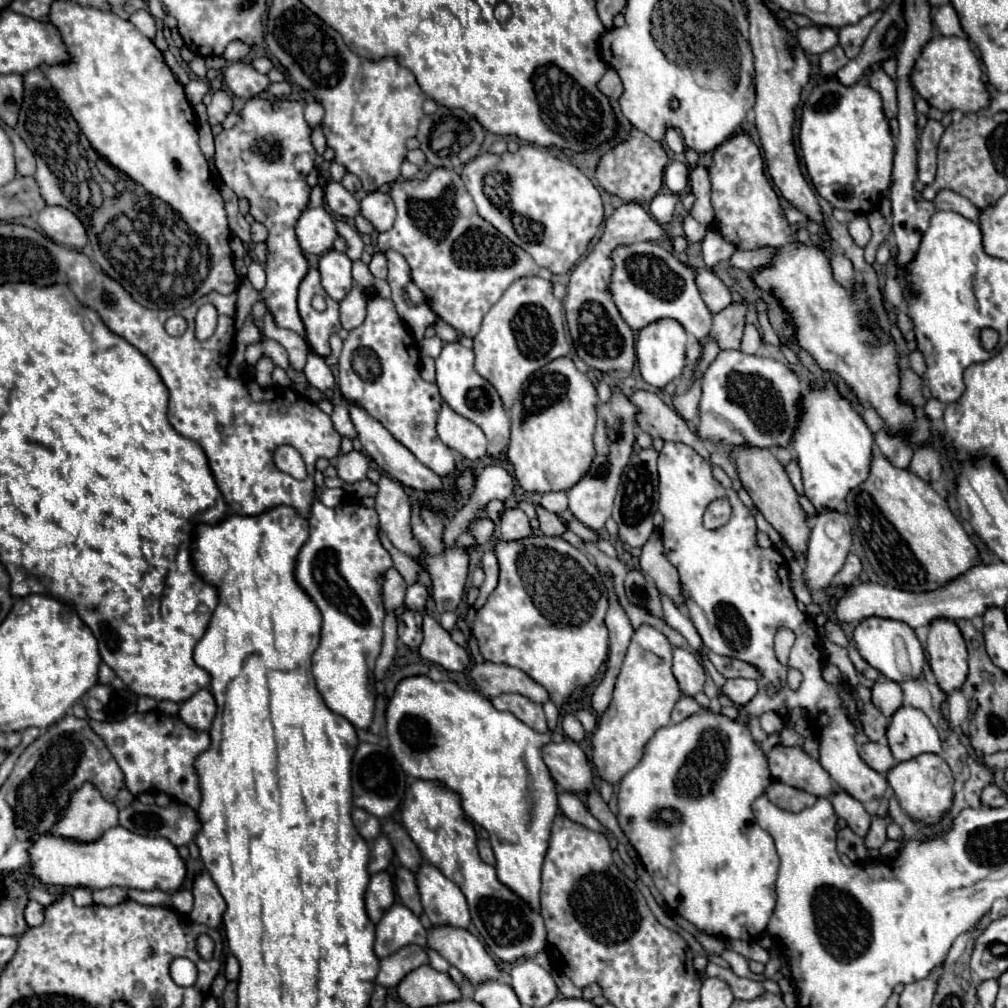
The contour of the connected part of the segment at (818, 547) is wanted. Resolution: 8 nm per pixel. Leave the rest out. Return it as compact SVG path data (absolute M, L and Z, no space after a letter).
M827 511L815 517L813 527L811 527L811 535L809 535L809 543L807 543L807 563L803 569L803 581L811 591L821 591L825 589L833 575L843 567L847 553L851 551L851 525L847 521L847 517L843 513L837 511Z

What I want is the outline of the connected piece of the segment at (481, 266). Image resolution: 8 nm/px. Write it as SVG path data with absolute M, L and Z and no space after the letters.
M437 167L427 175L427 179L397 179L391 185L389 195L397 207L397 219L389 231L379 233L379 249L383 251L383 245L391 245L407 259L411 267L411 279L425 293L427 305L465 337L475 337L479 333L485 313L501 299L505 289L515 279L527 275L537 275L543 279L553 277L549 269L535 265L529 253L513 245L477 213L473 197L463 185L463 179L453 169Z

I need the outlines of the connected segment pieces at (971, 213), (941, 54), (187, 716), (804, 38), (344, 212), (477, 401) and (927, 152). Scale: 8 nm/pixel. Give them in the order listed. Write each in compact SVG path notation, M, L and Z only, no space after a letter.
M941 189L941 191L935 195L933 203L935 203L937 209L951 209L951 211L955 211L955 213L961 213L961 215L967 217L967 219L977 219L977 211L979 211L979 209L975 209L965 197L961 197L961 195L955 193L955 191Z
M935 35L919 53L911 71L911 87L935 109L975 113L989 105L989 93L981 81L979 59L973 55L969 41L961 37Z
M201 689L191 699L183 701L179 705L179 717L193 729L209 731L215 717L215 699L211 697L209 689Z
M803 27L797 29L797 41L803 47L803 51L821 55L837 45L837 33L831 27Z
M329 181L325 187L325 203L327 207L341 215L341 217L349 217L353 219L359 213L359 203L353 197L353 193L349 193L341 183L337 181Z
M445 343L441 355L437 357L437 387L441 391L441 399L459 415L467 417L475 425L479 425L489 441L487 453L491 457L497 457L501 451L505 451L509 443L509 415L505 411L505 405L495 391L495 387L483 379L475 371L475 355L473 349L463 347L461 343Z
M929 119L925 129L921 131L919 139L919 153L917 153L917 179L925 185L931 185L937 173L937 145L943 135L943 125L935 119Z

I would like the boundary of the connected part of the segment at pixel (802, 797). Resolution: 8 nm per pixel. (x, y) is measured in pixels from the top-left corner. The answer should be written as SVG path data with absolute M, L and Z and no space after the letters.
M773 781L767 787L767 797L779 809L785 809L785 811L791 811L791 813L799 813L799 811L803 811L805 807L811 807L817 801L815 795L801 791L801 789L795 789L791 785L785 785L785 783L777 783L777 781Z

